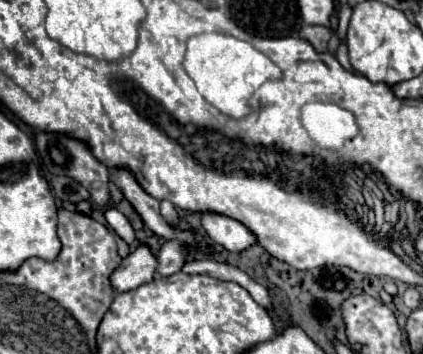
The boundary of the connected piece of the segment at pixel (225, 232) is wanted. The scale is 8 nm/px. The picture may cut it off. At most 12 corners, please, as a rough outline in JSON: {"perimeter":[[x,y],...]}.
{"perimeter":[[202,213],[208,237],[226,251],[240,253],[256,237],[240,221]]}

